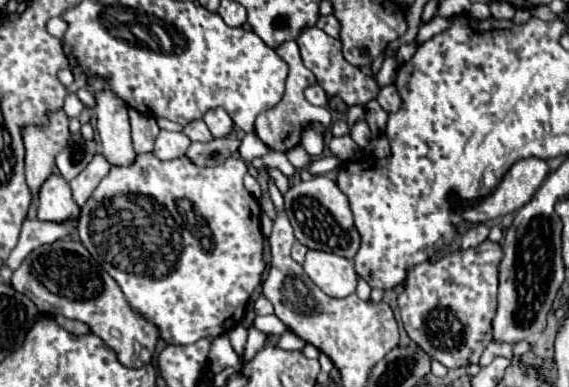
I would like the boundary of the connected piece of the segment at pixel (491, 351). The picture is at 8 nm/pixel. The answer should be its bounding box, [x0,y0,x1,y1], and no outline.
[478,340,513,367]

